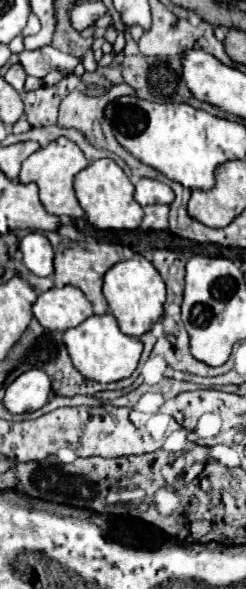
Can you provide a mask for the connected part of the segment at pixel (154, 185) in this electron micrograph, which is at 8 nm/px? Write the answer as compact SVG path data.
M140 178L136 182L136 192L134 200L140 206L150 206L150 204L170 204L174 198L174 192L170 186L152 180L152 178Z

